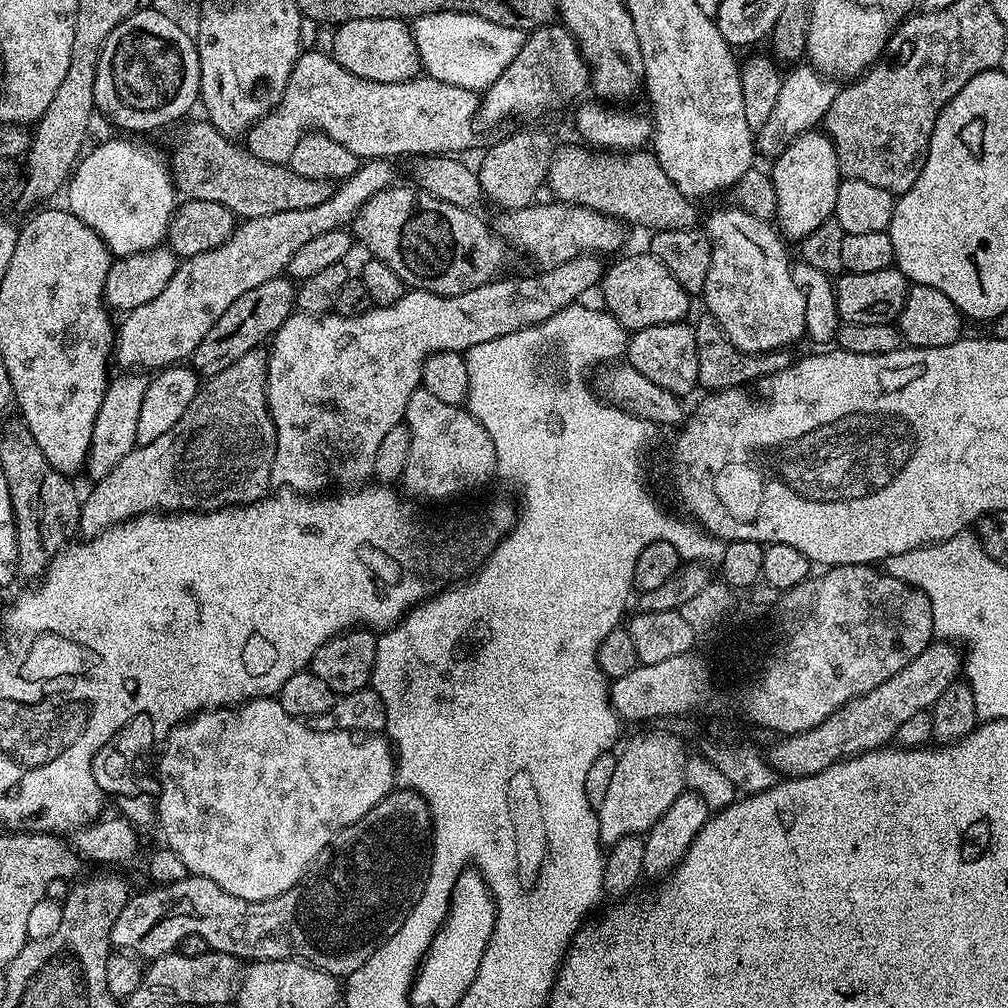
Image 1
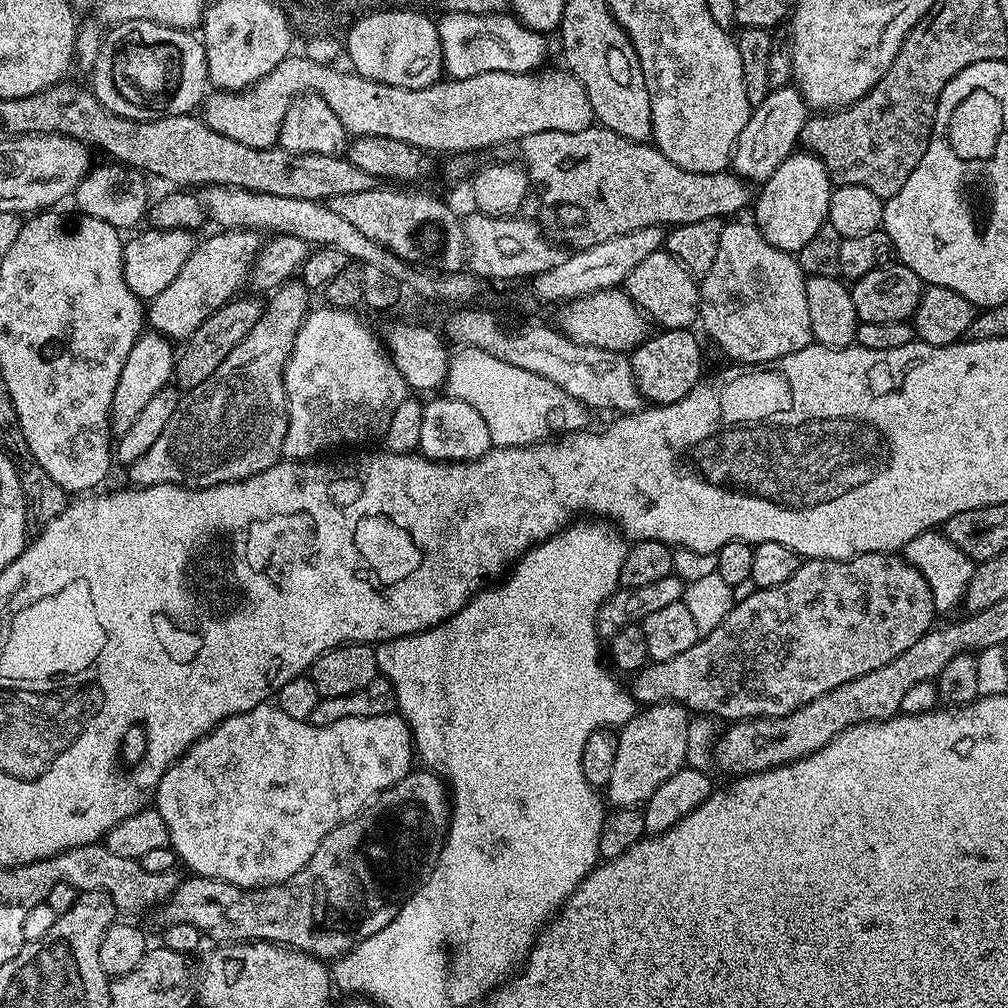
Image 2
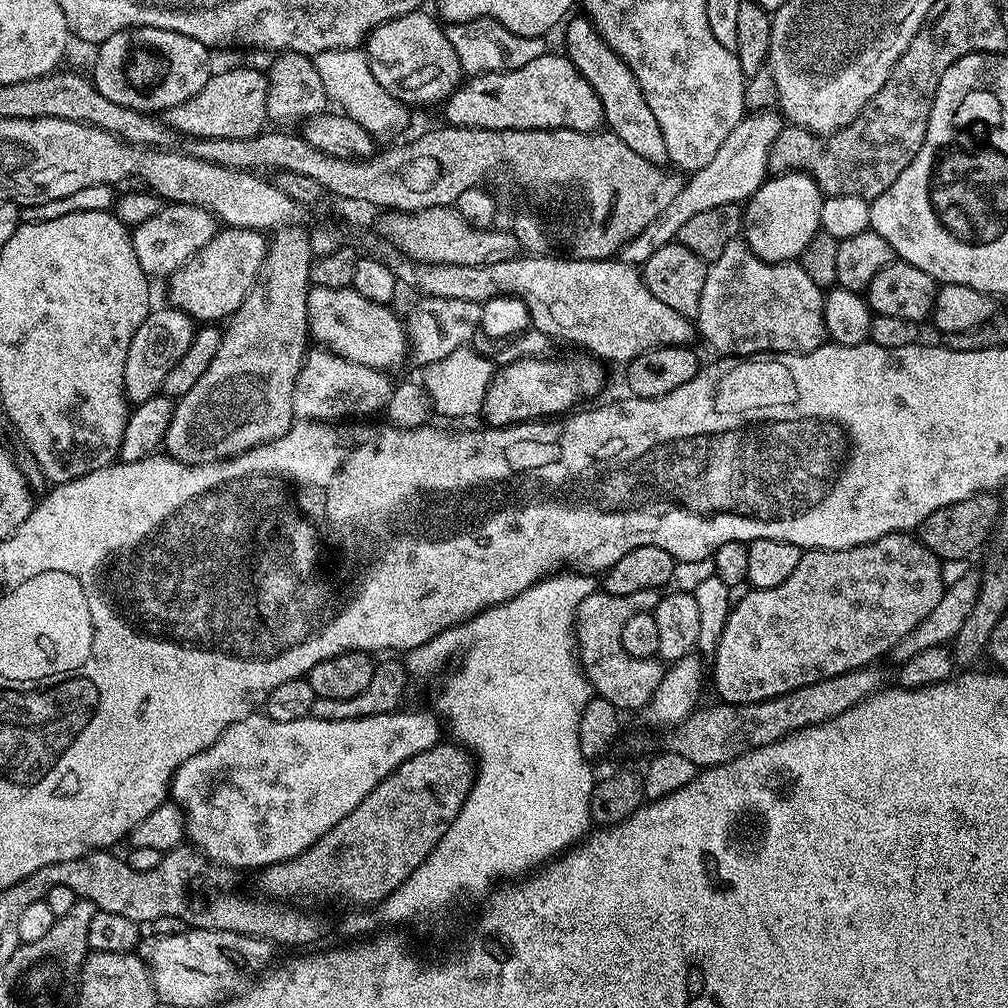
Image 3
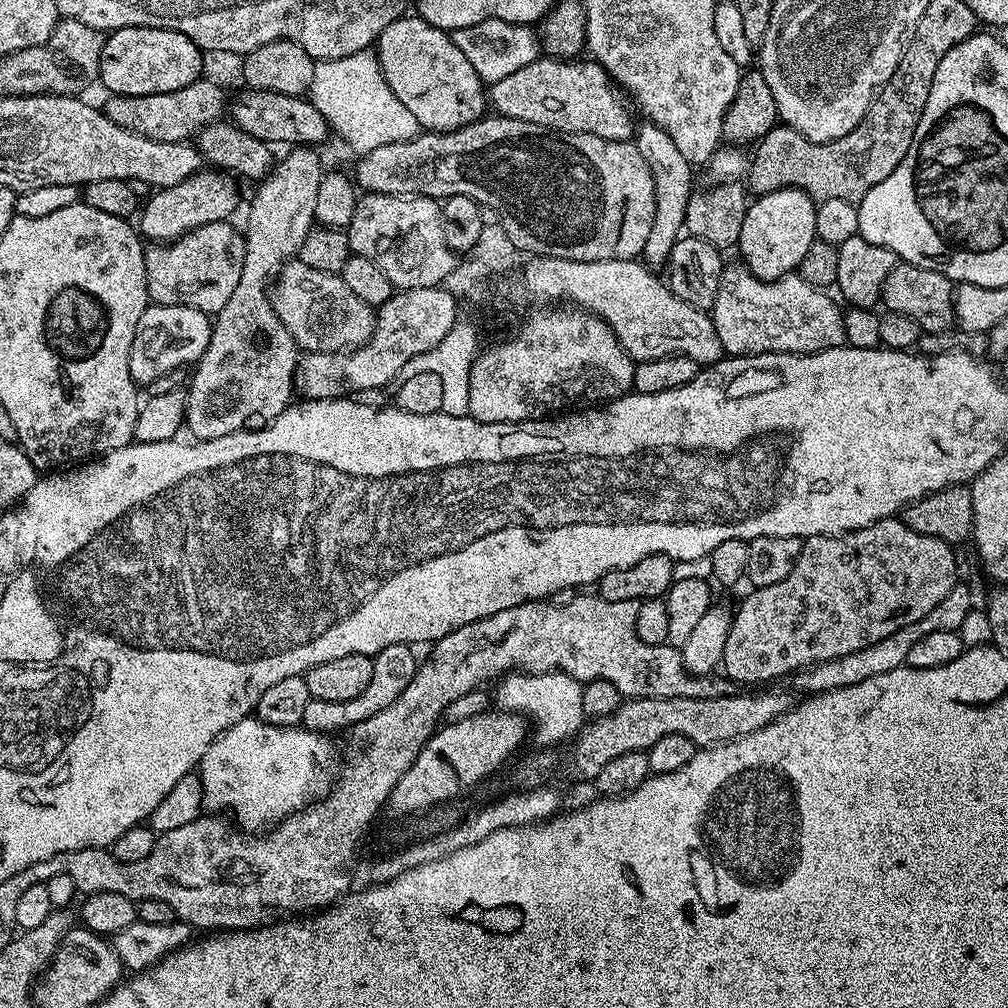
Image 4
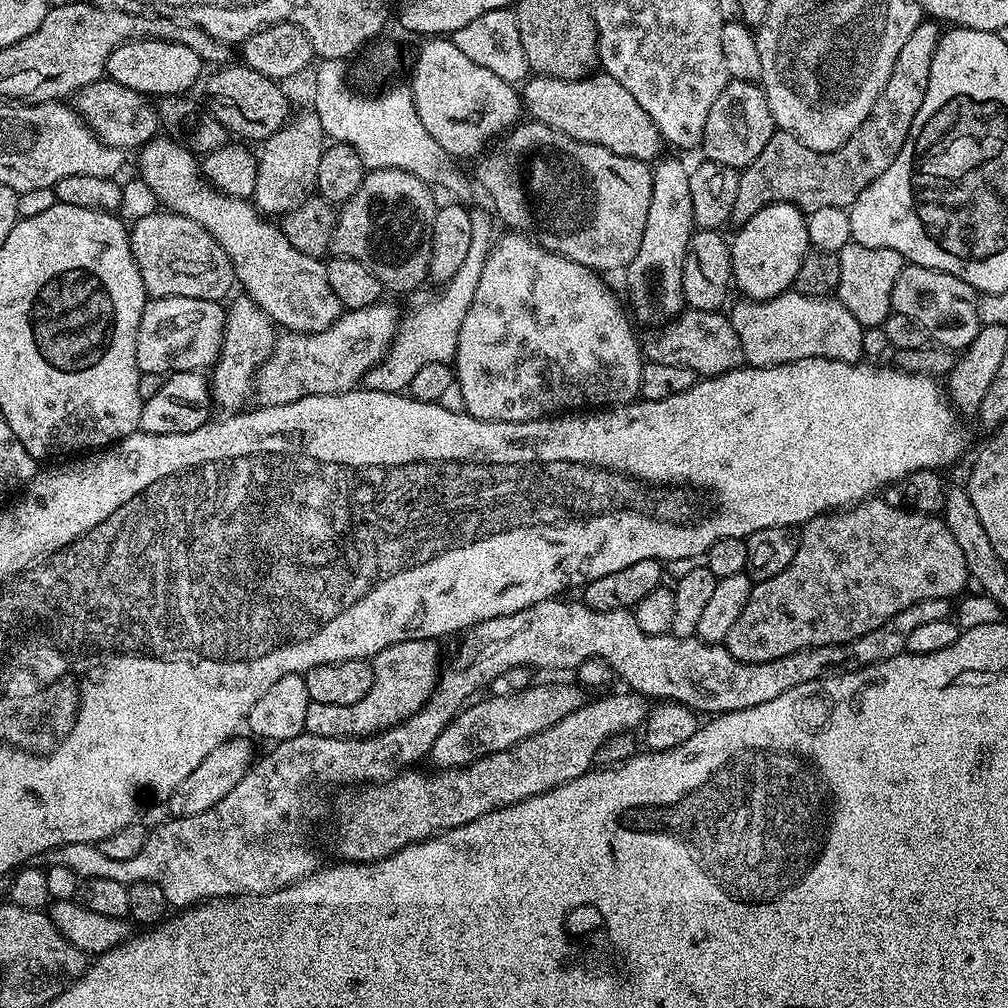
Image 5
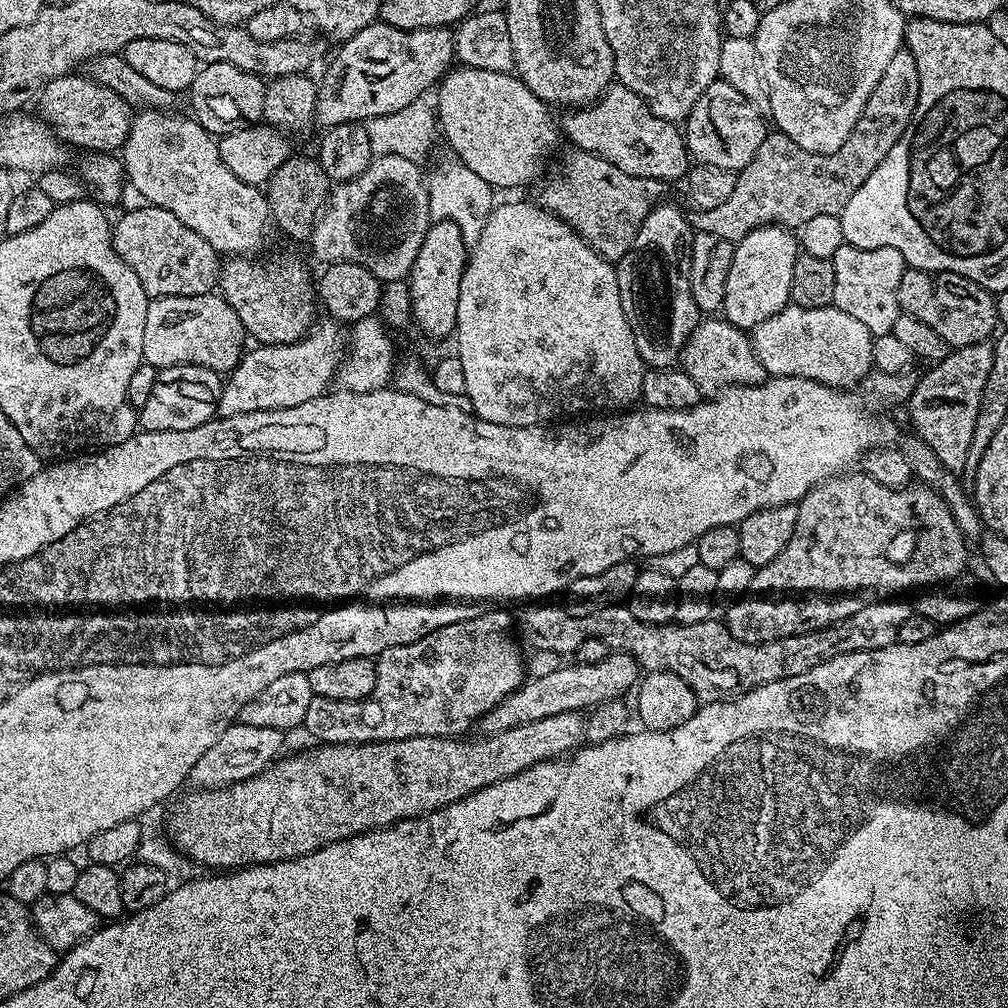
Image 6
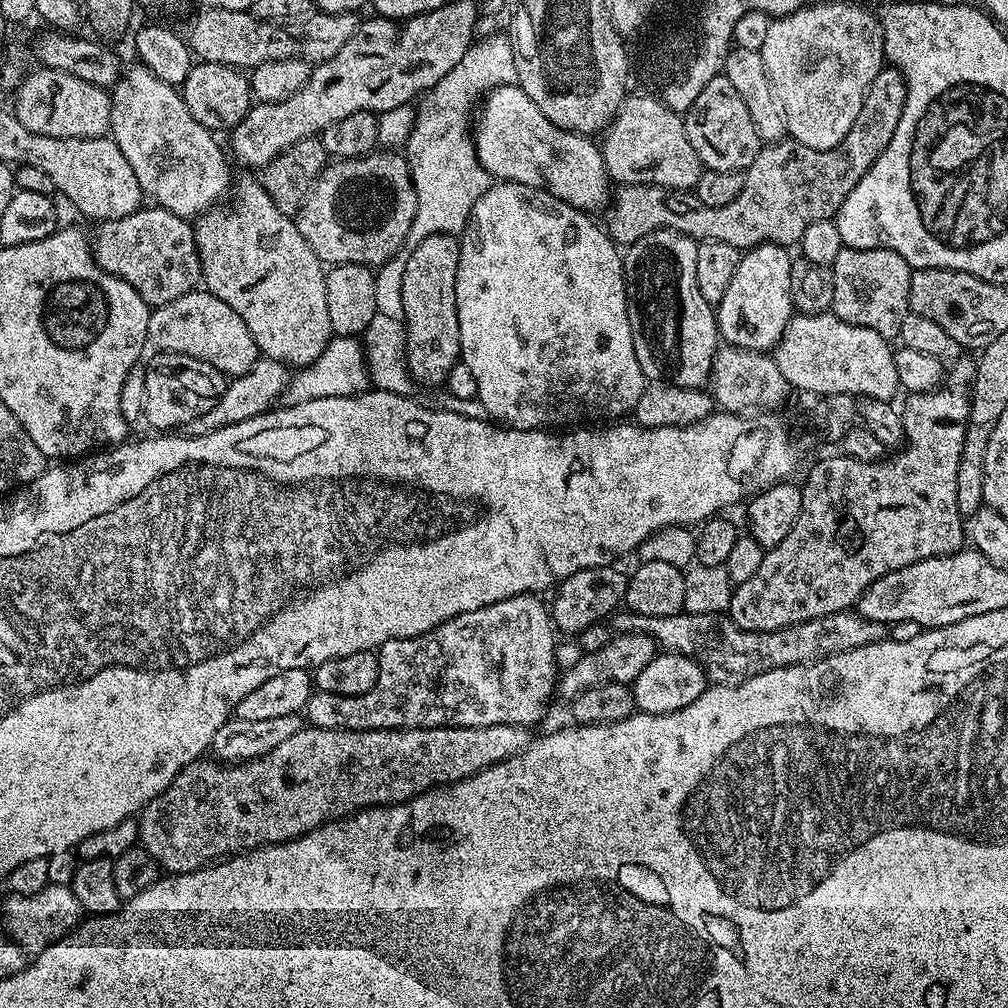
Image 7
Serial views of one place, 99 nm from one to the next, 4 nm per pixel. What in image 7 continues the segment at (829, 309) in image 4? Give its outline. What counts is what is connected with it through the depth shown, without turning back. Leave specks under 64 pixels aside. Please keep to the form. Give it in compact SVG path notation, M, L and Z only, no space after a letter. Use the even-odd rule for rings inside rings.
M831 314L793 315L791 322L786 326L784 336L776 343L774 359L778 370L782 370L782 378L786 378L789 389L801 388L804 392L816 392L817 397L850 394L857 398L868 397L891 401L894 397L892 395L901 391L896 369L896 354L890 341L866 326L854 326L850 322L842 322Z

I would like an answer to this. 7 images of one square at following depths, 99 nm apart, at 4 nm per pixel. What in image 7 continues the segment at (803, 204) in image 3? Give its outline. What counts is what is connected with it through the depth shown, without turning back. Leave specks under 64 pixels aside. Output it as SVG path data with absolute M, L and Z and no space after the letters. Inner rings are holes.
M759 244L741 255L726 295L720 304L715 305L718 336L725 345L751 352L768 352L782 339L794 315L790 298L793 257L788 256L788 252L787 247L778 244Z

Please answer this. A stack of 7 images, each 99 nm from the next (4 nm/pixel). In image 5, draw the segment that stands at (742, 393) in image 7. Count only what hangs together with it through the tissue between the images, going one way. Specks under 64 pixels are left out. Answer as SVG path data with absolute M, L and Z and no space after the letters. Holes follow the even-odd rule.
M681 311L680 315L657 327L642 352L651 362L662 362L670 366L686 366L694 370L697 377L707 378L741 367L744 355L740 349L738 336L734 334L727 315L720 312Z

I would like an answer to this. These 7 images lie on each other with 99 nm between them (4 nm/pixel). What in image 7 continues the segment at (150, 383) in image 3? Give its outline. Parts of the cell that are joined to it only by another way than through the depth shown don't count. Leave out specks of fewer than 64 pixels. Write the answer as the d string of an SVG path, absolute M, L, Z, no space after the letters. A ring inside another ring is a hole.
M193 290L182 298L174 298L174 302L153 307L148 317L148 344L160 352L198 358L214 366L214 370L218 370L226 378L246 374L246 370L250 370L250 366L254 366L261 355L254 338L250 338L250 330L246 330L246 322L242 322L242 318L238 318L238 314L234 314L234 310L230 310L230 306L222 302L222 298L207 290Z

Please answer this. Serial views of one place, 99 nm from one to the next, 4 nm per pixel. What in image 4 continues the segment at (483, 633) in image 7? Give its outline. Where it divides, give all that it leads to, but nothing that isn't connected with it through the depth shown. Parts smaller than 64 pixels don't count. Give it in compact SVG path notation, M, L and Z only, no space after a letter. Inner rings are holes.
M407 644L386 646L377 652L372 657L374 675L370 678L370 686L366 686L366 690L358 694L358 698L350 698L350 702L322 702L309 698L306 710L302 713L303 727L310 732L333 734L332 732L340 732L343 728L344 731L350 730L358 722L366 722L366 718L374 718L374 714L386 710L386 706L390 706L390 702L394 702L394 698L398 698L398 694L402 694L402 690L406 690L406 686L410 686L414 678L418 656L412 652L415 651Z

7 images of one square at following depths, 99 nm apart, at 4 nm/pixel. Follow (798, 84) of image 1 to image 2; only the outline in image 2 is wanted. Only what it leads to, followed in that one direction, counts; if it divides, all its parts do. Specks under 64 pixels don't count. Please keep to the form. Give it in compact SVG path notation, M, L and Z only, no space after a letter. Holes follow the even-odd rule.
M794 86L774 88L762 103L751 109L742 134L738 134L736 149L732 151L731 171L745 182L753 180L756 186L764 181L786 162L786 158L797 151L802 126L808 121L810 109Z

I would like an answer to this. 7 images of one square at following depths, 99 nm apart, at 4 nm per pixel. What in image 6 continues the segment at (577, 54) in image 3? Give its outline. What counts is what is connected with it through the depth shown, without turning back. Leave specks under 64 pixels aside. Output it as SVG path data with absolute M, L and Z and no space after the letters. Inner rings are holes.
M661 202L654 210L650 210L650 214L646 214L646 222L642 222L642 230L638 230L638 238L634 238L634 246L615 265L622 310L626 314L626 322L630 322L634 346L638 346L638 354L648 368L677 367L681 363L690 334L702 319L700 307L694 302L694 294L690 294L688 277L693 235L694 228L688 225L683 210L676 204Z

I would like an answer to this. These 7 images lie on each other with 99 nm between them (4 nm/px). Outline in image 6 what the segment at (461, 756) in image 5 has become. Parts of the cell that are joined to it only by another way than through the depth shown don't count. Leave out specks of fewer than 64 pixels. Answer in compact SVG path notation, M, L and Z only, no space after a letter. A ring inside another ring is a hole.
M615 650L609 651L604 660L593 664L568 662L549 675L525 679L514 694L498 702L494 710L487 712L478 721L478 728L484 731L481 733L491 734L522 726L526 722L538 722L538 718L551 718L553 714L593 710L608 700L623 697L623 692L631 693L637 687L641 676L642 669L637 660L630 654Z

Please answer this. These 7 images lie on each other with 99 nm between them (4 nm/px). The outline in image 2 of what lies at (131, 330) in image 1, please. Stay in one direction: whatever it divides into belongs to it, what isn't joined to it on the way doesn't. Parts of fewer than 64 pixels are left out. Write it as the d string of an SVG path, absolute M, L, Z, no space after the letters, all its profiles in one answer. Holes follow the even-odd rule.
M220 230L209 240L201 239L195 250L186 258L186 266L178 270L178 278L162 290L147 305L146 324L151 331L158 332L168 337L173 342L189 340L218 310L227 304L241 291L243 284L247 285L250 280L250 273L256 257L259 256L262 247L262 236L259 232L251 230Z

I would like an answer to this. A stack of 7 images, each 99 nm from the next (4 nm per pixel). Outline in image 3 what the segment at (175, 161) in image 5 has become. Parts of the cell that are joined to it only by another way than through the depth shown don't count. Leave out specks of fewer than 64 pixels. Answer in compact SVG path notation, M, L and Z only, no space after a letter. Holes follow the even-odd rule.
M312 286L308 289L308 330L311 339L335 356L355 364L364 364L368 368L389 370L394 364L400 363L405 352L408 352L407 331L392 310L389 305L362 298L362 294L358 294L351 286Z

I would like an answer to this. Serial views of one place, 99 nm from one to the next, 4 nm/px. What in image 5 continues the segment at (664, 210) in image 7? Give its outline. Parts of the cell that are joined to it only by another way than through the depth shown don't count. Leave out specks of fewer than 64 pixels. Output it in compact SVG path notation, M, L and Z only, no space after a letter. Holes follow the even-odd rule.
M535 122L517 123L515 126L503 133L479 157L480 165L474 169L474 175L483 185L490 190L490 198L492 199L492 207L495 215L505 224L505 229L515 230L528 237L534 243L540 245L541 248L552 252L556 256L565 256L567 260L578 262L582 266L591 268L597 274L605 274L604 272L616 272L627 269L629 262L634 258L634 254L638 254L638 245L642 243L642 230L644 229L644 219L650 210L650 198L652 197L652 168L645 161L635 160L634 158L626 158L614 154L610 150L606 150L597 144L579 144L574 138L570 138L561 132L555 132L550 126L538 124Z

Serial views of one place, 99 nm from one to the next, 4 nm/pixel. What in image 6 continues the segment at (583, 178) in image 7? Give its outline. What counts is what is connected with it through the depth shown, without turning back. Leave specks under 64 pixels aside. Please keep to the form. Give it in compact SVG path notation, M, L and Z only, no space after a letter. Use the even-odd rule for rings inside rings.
M456 66L444 73L438 84L434 101L435 119L438 132L452 147L451 155L462 161L482 182L492 185L493 189L520 188L531 180L539 181L549 167L548 159L556 152L556 143L562 140L558 120L551 116L549 105L540 100L520 81L520 77L511 71Z

